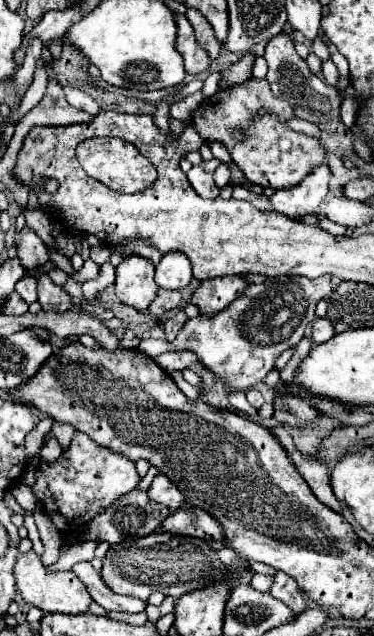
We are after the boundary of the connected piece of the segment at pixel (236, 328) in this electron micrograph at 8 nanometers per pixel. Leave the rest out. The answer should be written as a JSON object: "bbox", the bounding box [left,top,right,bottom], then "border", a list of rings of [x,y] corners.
{"bbox":[139,275,332,392],"border":[[[329,275],[315,279],[303,276],[267,278],[263,284],[247,286],[247,290],[217,316],[187,320],[173,342],[143,340],[139,350],[151,358],[167,350],[191,350],[197,354],[203,368],[225,384],[227,392],[249,390],[273,370],[283,350],[295,346],[303,338],[307,324],[315,320],[317,302],[332,292]]]}

